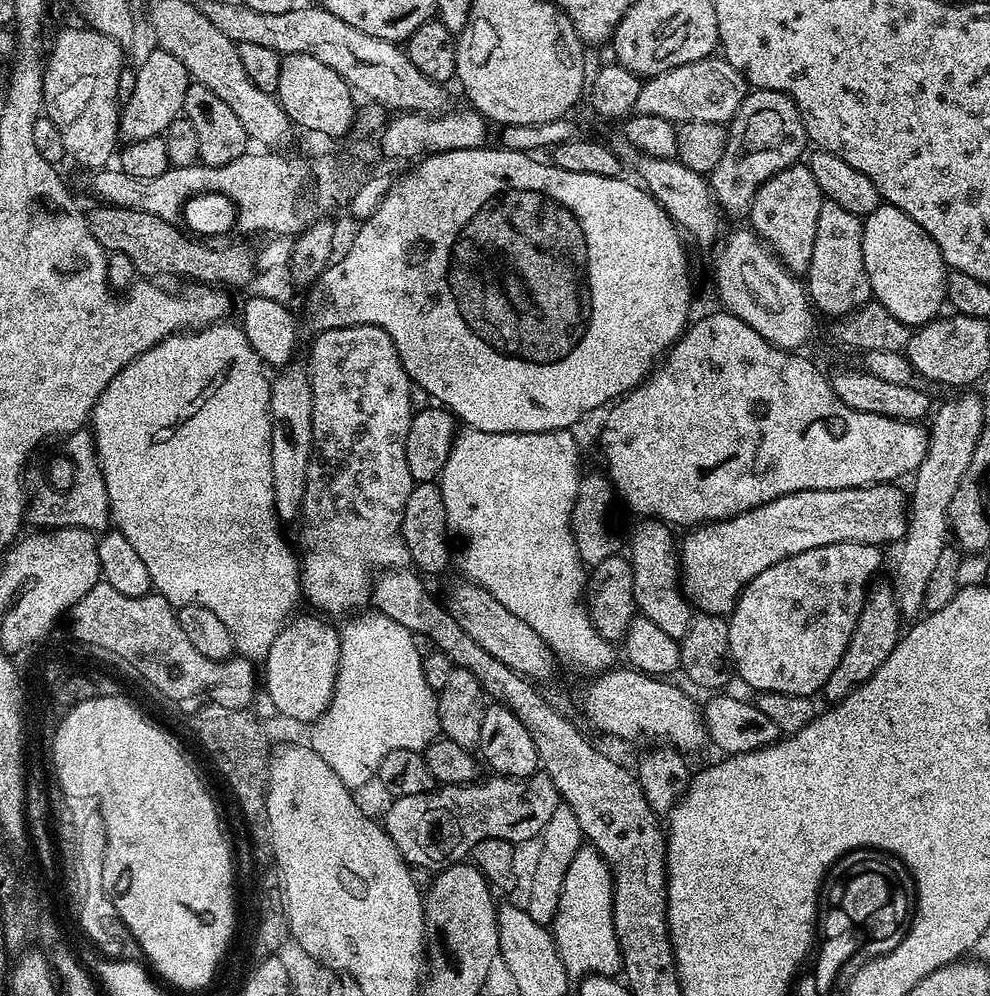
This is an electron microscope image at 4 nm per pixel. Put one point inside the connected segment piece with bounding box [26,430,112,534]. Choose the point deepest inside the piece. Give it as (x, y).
(85, 503)

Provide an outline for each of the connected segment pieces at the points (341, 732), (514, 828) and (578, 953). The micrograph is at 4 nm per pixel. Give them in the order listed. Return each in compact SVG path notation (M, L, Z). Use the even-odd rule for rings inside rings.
M364 610L343 621L344 629L339 629L340 657L338 674L334 682L334 694L320 716L318 726L313 727L310 746L342 778L347 788L359 790L363 784L373 783L380 771L380 763L390 750L414 750L423 753L424 749L441 735L438 718L438 694L426 686L426 674L422 674L422 658L414 638L406 626L398 626L394 618L383 616L375 610Z
M537 770L533 776L489 777L470 784L436 786L430 792L398 796L391 801L382 827L408 865L417 869L448 868L467 861L482 838L502 838L515 845L541 835L555 808L562 803L560 791L550 777L543 770Z
M581 847L566 870L561 900L550 925L552 937L556 939L556 949L560 951L569 977L615 977L621 971L622 953L614 930L613 906L612 872L608 869L608 863L600 857L600 851L596 848Z

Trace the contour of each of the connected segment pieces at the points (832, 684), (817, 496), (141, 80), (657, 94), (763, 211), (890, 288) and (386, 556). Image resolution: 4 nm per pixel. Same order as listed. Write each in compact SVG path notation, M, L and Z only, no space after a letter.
M873 583L864 598L862 614L858 616L858 622L854 626L854 634L850 638L846 654L842 654L842 662L838 662L838 666L834 666L834 674L830 674L830 678L826 678L824 683L822 696L825 696L828 702L846 698L846 694L850 694L855 688L862 686L862 682L871 678L874 670L878 670L878 666L882 666L882 662L886 662L886 658L890 658L890 650L894 650L894 646L902 635L900 620L902 621L902 613L896 601L895 587L891 583Z
M892 482L867 484L865 488L843 488L842 490L806 490L774 498L762 506L728 520L715 520L712 524L693 527L692 532L678 544L682 588L689 601L701 613L709 616L727 617L740 597L740 591L762 570L774 566L791 556L802 554L831 544L884 544L895 545L903 541L908 529L909 497Z
M153 50L135 69L134 94L120 109L120 140L133 144L142 138L164 136L167 128L181 119L190 77L174 54Z
M711 56L647 77L641 83L634 110L637 115L649 114L666 118L675 124L686 121L726 124L736 116L738 106L749 90L750 86L744 75L730 66L728 60L722 56Z
M797 162L786 170L774 174L774 178L767 180L756 191L750 209L750 221L752 220L750 228L767 243L791 272L807 273L810 266L810 254L814 254L814 230L818 226L818 210L824 205L824 201L824 195L820 193L818 182L814 182L814 174L808 168L807 163Z
M887 202L880 203L874 214L863 217L862 223L862 258L866 262L875 303L886 306L898 322L909 326L928 324L937 319L942 312L940 307L946 304L944 291L949 269L934 238L930 238L910 214Z
M359 324L353 328L320 330L315 335L316 341L312 344L312 353L306 357L308 377L312 387L312 421L314 422L312 433L314 434L314 442L312 443L310 462L306 470L306 494L304 495L302 520L303 523L308 523L308 529L304 532L304 553L301 551L298 556L300 590L303 599L305 601L309 600L317 608L313 608L317 613L327 614L329 617L340 616L339 618L344 618L349 614L359 613L369 607L374 573L377 570L404 570L412 564L410 550L407 549L406 540L403 537L403 511L414 485L410 474L410 466L406 462L406 434L410 434L410 422L414 415L411 406L411 390L414 385L412 379L406 374L406 370L402 366L402 358L398 358L398 350L394 346L390 334L386 334L386 330L382 330L378 326Z

